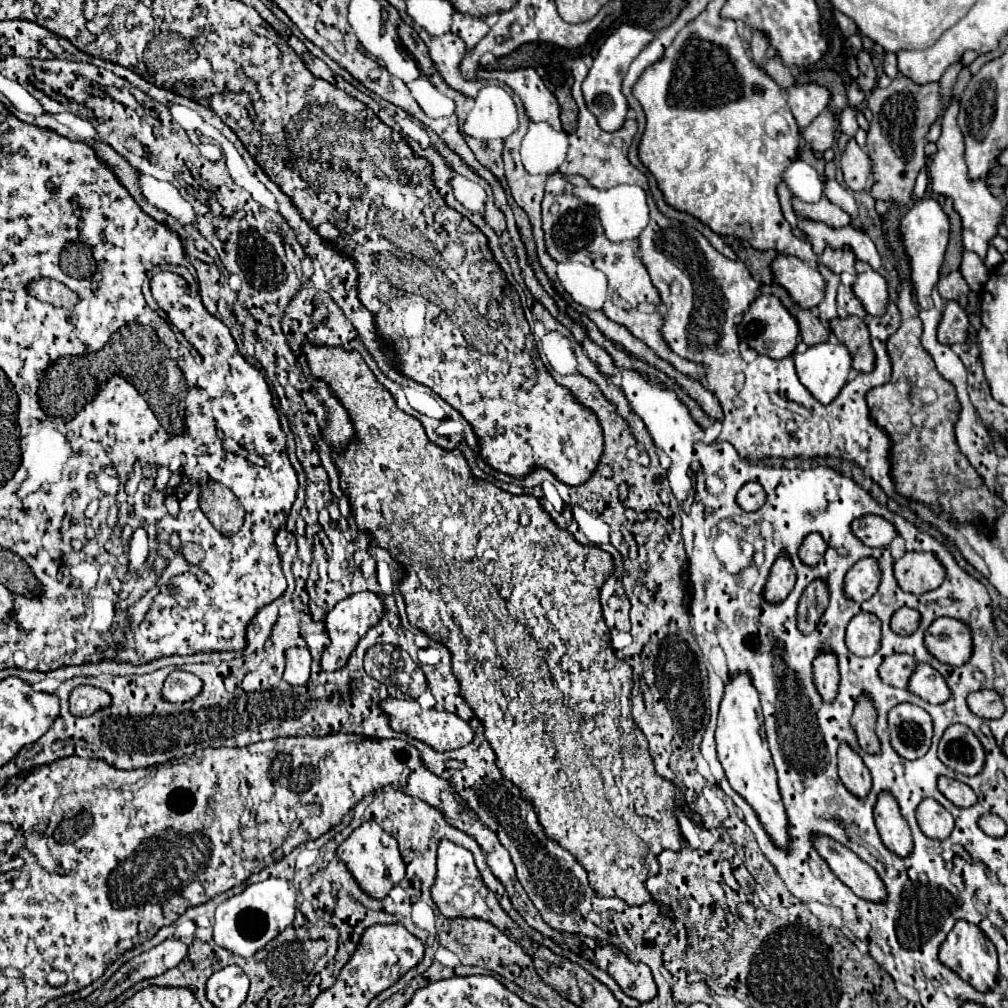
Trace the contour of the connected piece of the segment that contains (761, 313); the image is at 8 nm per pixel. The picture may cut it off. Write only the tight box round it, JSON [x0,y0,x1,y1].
[738,295,800,359]

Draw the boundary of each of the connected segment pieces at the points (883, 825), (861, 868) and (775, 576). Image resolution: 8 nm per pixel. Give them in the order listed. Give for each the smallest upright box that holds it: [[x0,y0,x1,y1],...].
[[874,791,912,857],[812,835,886,901],[764,555,796,603]]

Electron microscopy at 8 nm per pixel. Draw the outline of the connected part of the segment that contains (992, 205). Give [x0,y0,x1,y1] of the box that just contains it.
[928,101,1004,259]

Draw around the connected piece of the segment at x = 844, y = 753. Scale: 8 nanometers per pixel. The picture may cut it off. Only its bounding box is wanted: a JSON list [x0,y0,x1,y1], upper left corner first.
[838,743,872,797]

